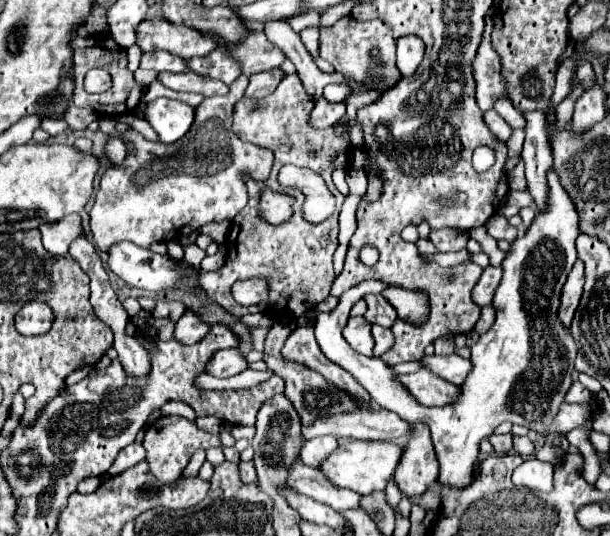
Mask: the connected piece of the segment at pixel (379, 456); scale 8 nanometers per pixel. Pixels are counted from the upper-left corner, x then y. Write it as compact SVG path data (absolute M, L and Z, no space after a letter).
M351 440L341 444L325 464L321 472L339 488L349 488L359 494L373 494L387 488L387 482L393 478L393 472L403 456L403 446L393 442L369 442L369 440Z

